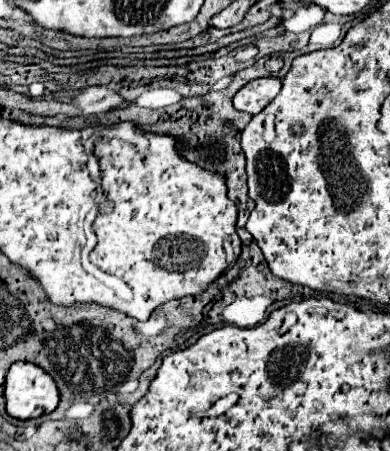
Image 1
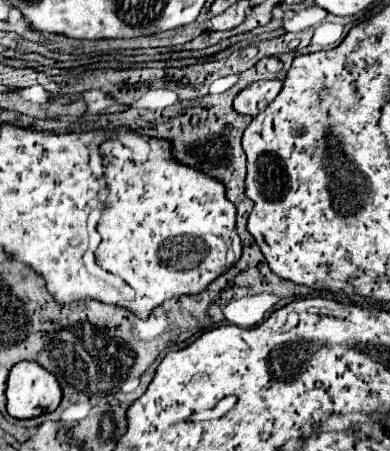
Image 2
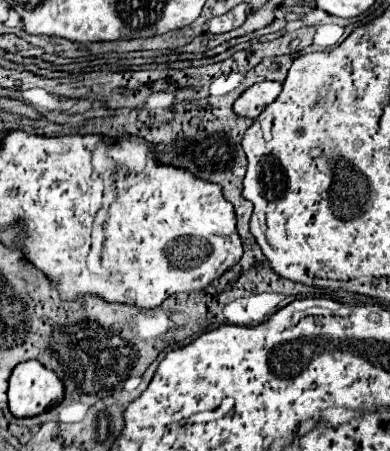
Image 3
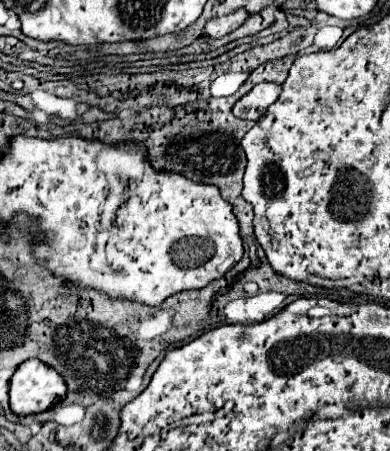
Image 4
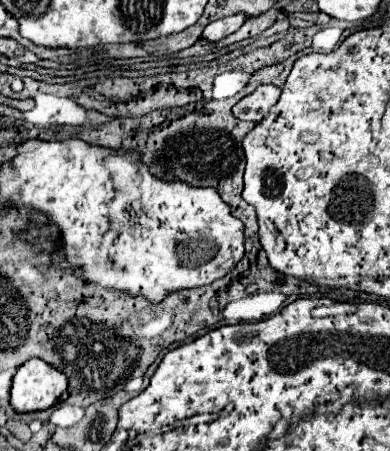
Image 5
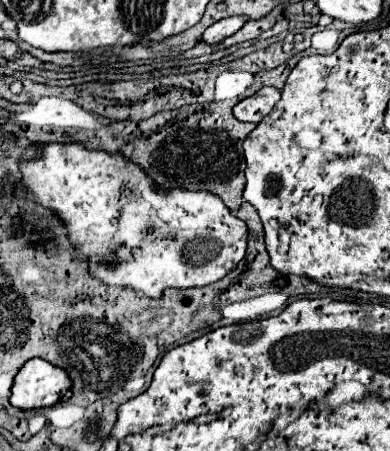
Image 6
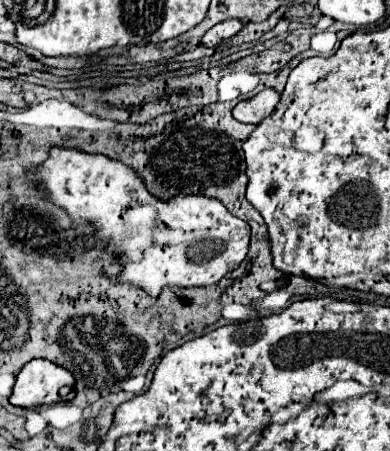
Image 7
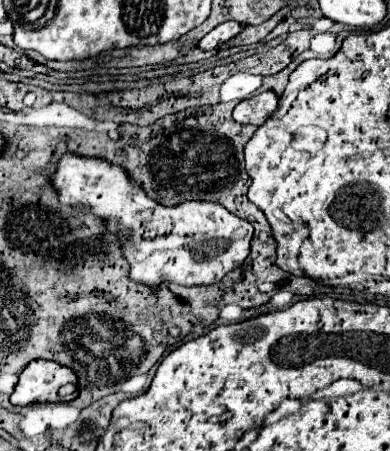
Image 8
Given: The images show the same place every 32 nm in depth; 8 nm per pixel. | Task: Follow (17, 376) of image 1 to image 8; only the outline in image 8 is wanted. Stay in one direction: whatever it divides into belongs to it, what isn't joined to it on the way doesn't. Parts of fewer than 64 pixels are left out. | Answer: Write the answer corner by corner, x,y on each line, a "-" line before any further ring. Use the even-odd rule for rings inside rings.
32,360
22,370
10,402
16,406
58,402
58,392
66,384
76,384
76,376
72,370
50,360

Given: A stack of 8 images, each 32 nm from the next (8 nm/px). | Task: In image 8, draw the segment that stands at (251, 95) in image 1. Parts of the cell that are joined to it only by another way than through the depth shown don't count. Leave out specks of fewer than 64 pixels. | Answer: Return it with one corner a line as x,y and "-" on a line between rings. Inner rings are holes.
266,90
266,92
260,92
260,94
248,98
248,100
242,100
234,108
234,118
240,124
260,126
276,110
276,104
278,104
278,94
272,90

